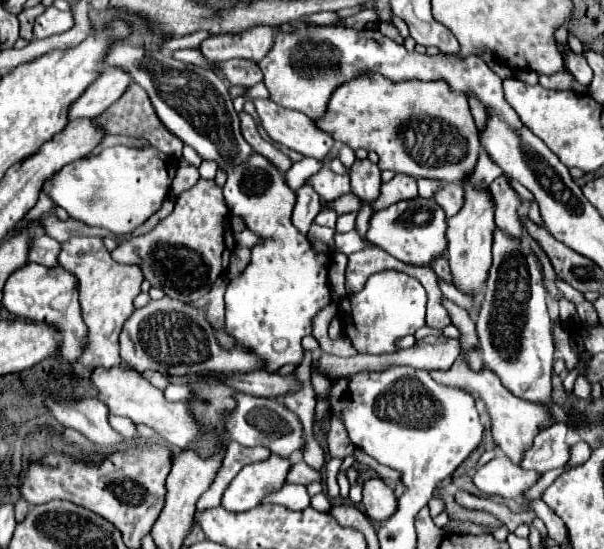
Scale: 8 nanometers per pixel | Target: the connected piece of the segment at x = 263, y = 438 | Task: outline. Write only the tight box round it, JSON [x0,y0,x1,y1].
[224,394,304,454]

